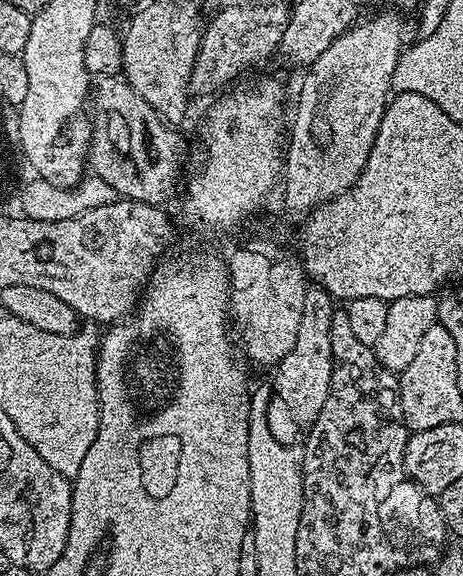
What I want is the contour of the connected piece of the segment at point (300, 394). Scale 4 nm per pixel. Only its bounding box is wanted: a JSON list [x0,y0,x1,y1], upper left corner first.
[268,287,337,445]

